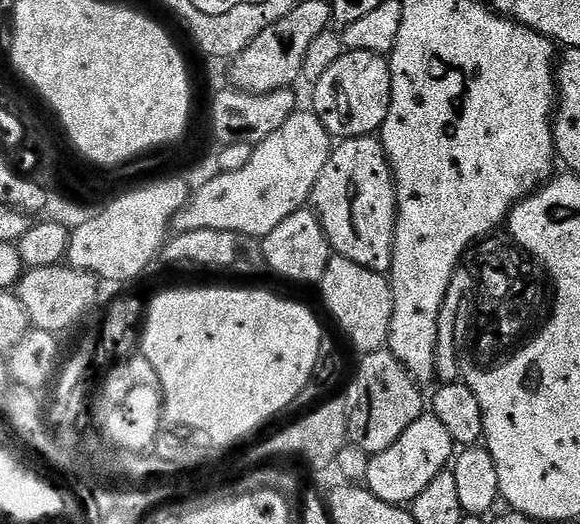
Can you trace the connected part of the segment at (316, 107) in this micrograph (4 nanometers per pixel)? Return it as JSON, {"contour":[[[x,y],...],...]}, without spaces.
{"contour":[[[345,50],[319,76],[312,87],[312,113],[327,128],[334,139],[368,138],[376,135],[387,120],[387,112],[391,108],[391,68],[386,55],[375,52],[355,52]]]}

